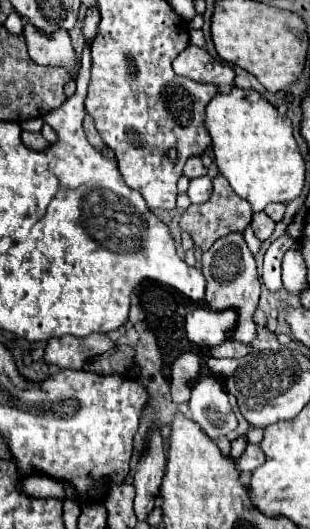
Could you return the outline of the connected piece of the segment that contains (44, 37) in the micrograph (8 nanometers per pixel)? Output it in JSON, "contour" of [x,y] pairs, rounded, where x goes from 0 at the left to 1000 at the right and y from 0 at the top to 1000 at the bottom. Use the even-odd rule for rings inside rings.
{"contour":[[[84,42],[71,64],[90,83],[90,102],[116,121],[206,125],[219,136],[245,125],[239,91],[226,83],[226,68],[213,57],[181,57],[174,64],[135,64],[110,57],[97,42]]]}

